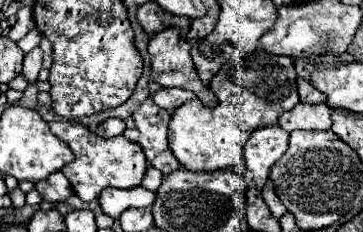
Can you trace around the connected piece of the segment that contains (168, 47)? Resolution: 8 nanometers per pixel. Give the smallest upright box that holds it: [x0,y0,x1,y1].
[148,27,216,107]

